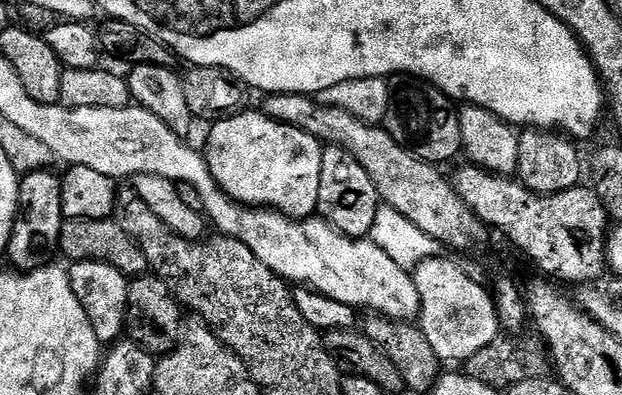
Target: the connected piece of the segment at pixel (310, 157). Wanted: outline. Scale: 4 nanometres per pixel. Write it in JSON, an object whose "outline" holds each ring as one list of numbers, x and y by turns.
{"outline":[[260,109,227,115,209,127,208,144,202,147,202,154,214,181,234,202,278,211,289,219,302,220,317,214,324,147,310,133,274,121]]}

